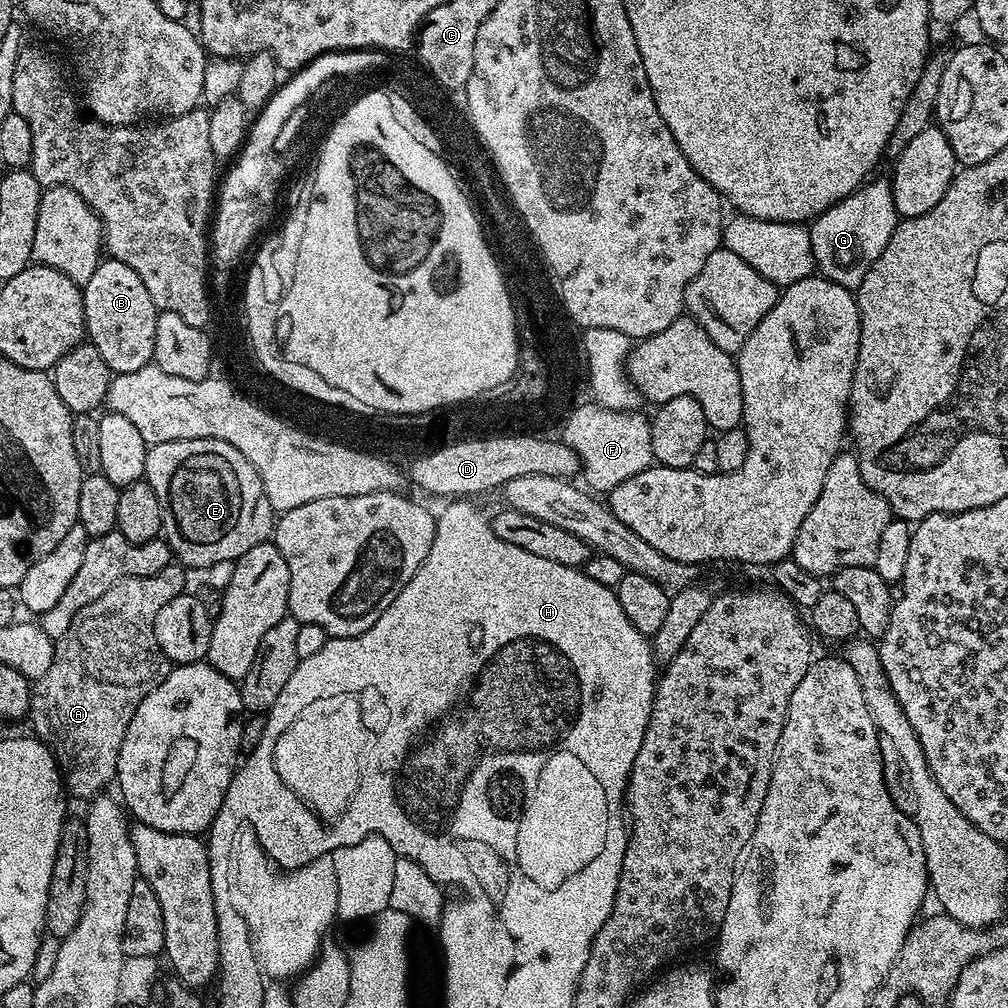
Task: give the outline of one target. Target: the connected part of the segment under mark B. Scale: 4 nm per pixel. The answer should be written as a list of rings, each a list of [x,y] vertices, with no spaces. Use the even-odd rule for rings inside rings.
[[[111,258],[101,259],[99,266],[82,285],[84,293],[84,331],[87,339],[102,354],[106,366],[113,374],[142,370],[153,363],[154,330],[158,309],[150,298],[150,290],[142,278],[126,266]]]

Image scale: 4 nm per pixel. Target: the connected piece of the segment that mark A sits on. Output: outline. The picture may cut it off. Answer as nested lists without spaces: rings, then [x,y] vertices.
[[[173,562],[162,570],[158,570],[158,574],[125,576],[122,582],[110,586],[110,590],[106,590],[106,594],[102,594],[102,598],[90,602],[90,606],[86,606],[86,610],[78,610],[78,618],[74,618],[74,622],[70,622],[70,630],[66,630],[66,634],[62,634],[62,638],[55,641],[53,662],[50,664],[49,670],[31,685],[30,721],[32,720],[33,728],[31,731],[36,739],[52,751],[69,797],[77,796],[78,799],[84,800],[83,802],[91,801],[107,789],[104,787],[108,783],[111,785],[115,781],[118,770],[118,754],[122,750],[122,738],[126,738],[126,726],[130,726],[130,718],[134,718],[134,710],[138,710],[138,702],[142,702],[142,698],[146,698],[146,694],[150,694],[150,690],[154,690],[154,686],[161,684],[168,676],[170,661],[164,657],[154,638],[154,618],[158,618],[158,610],[162,610],[162,606],[166,606],[166,602],[170,602],[170,598],[178,598],[185,591],[183,571],[185,572],[185,569],[179,563]]]

